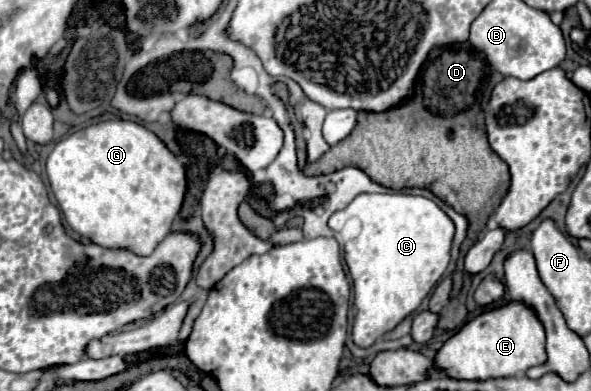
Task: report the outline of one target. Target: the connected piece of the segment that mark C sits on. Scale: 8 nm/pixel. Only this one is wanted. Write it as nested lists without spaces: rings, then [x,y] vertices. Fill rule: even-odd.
[[[363,193],[355,197],[345,209],[337,211],[329,219],[329,227],[333,231],[341,231],[349,219],[361,221],[361,233],[345,243],[345,261],[353,279],[353,297],[357,307],[357,319],[353,323],[353,341],[359,347],[369,347],[381,335],[393,331],[407,315],[411,315],[433,285],[441,279],[449,265],[455,225],[431,199],[419,195],[405,193],[387,193],[387,195],[371,195]]]

